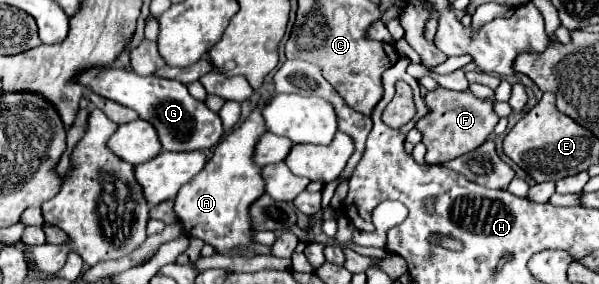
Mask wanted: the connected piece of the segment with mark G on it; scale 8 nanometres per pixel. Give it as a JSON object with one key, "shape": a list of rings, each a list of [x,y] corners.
{"shape":[[[88,67],[80,71],[80,85],[88,91],[120,103],[128,109],[134,109],[140,119],[156,127],[158,139],[166,151],[204,151],[214,147],[224,131],[218,113],[210,111],[202,101],[196,101],[188,95],[184,83],[162,77],[140,77],[134,71],[110,69],[110,67]]]}

